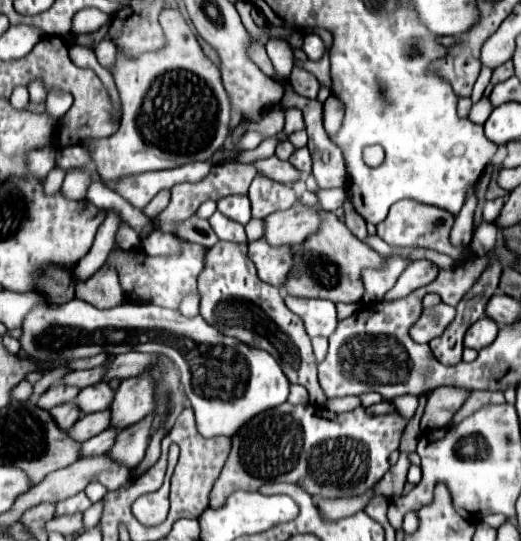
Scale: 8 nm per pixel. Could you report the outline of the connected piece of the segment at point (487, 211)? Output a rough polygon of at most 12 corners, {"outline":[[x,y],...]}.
{"outline":[[487,201],[485,221],[495,221],[505,201]]}

